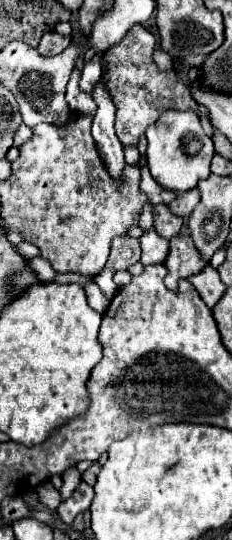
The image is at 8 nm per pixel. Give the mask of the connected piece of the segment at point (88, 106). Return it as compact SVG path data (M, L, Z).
M75 67L66 86L65 99L72 112L93 116L97 106L90 93L83 92L79 89L78 82L80 76L81 70Z

